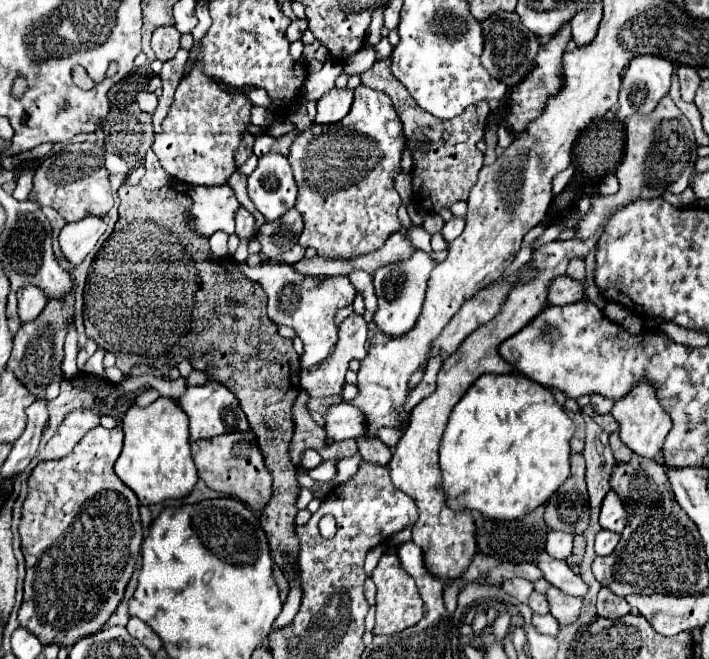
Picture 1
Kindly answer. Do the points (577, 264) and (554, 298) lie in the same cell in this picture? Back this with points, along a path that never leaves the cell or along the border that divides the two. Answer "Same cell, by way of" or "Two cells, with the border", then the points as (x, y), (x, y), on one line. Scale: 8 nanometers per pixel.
Two cells, with the border (567, 276), (571, 277), (572, 279), (575, 279), (576, 281), (581, 281), (581, 283), (583, 283), (583, 288), (585, 289), (585, 298)

